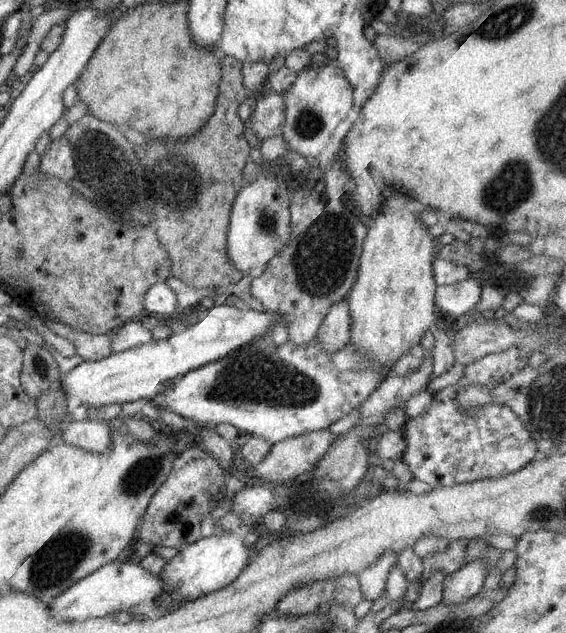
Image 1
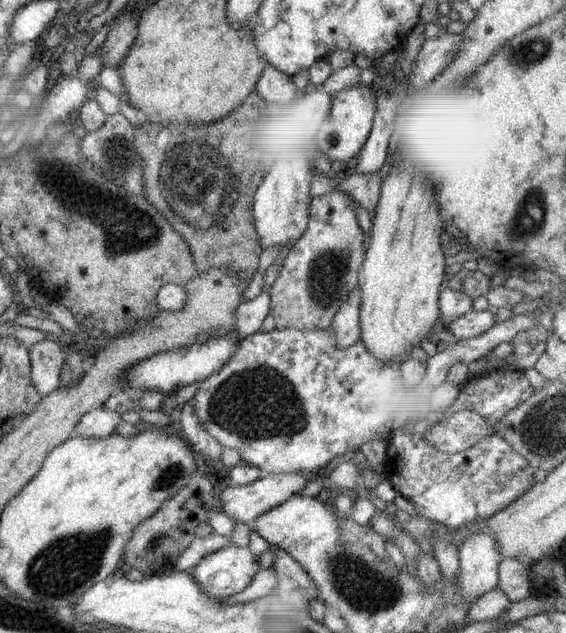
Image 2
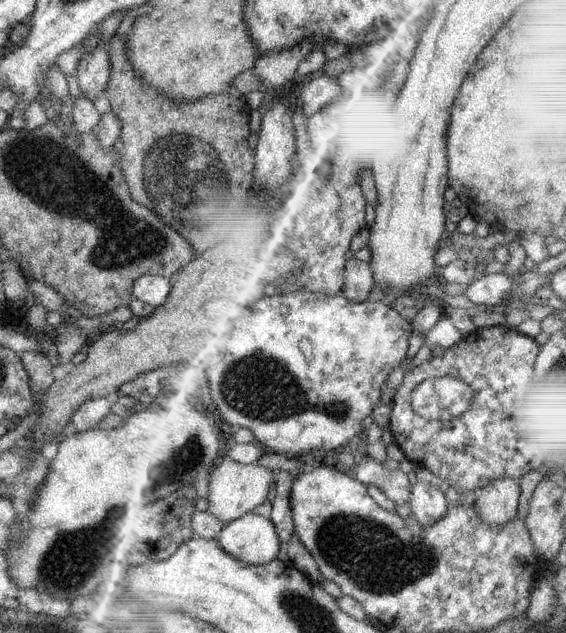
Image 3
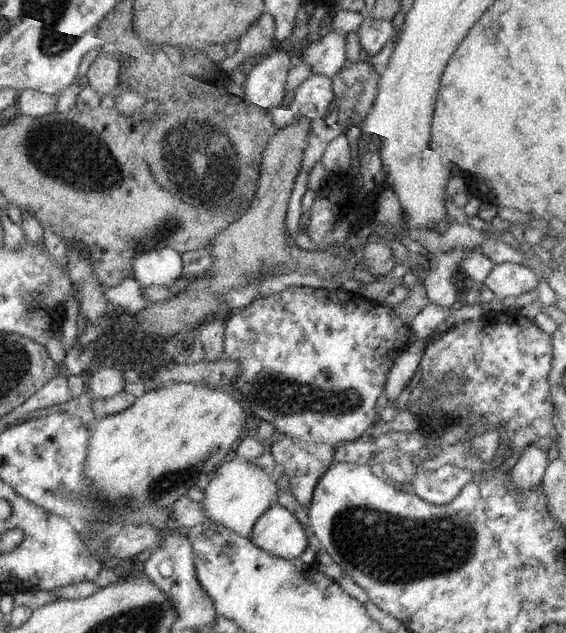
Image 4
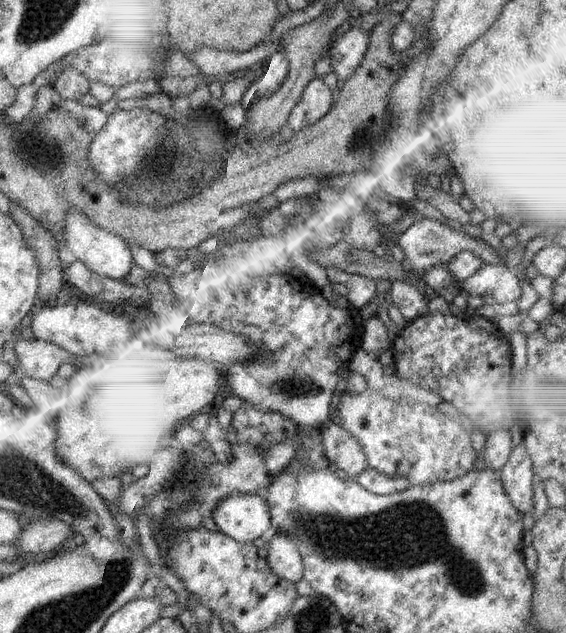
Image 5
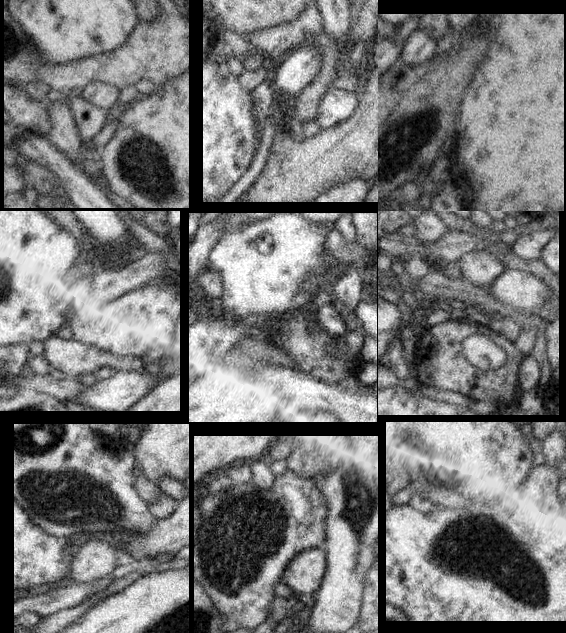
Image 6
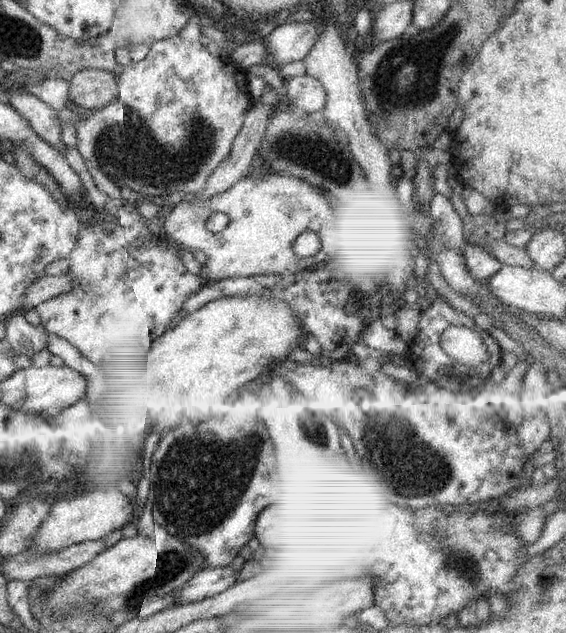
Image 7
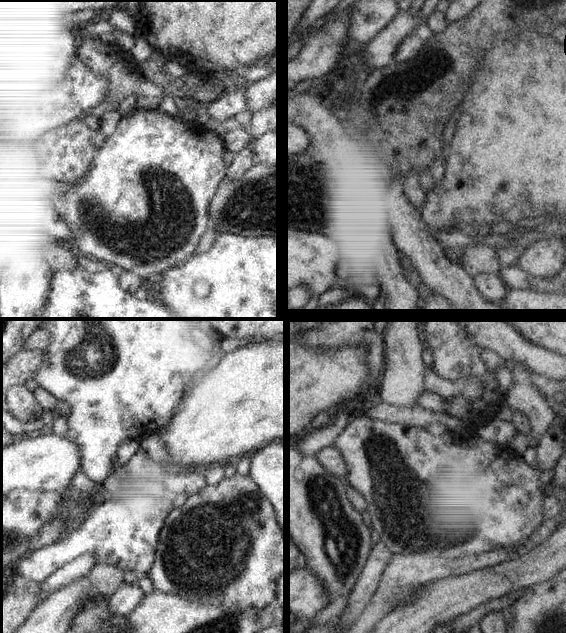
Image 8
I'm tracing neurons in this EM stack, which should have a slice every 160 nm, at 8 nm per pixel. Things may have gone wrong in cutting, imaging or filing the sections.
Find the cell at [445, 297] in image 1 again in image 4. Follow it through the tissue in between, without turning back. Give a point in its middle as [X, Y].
[512, 280]

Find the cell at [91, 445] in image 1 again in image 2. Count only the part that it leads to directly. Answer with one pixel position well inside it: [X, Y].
[101, 423]

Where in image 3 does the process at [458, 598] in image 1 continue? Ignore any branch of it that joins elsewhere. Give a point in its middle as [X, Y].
[497, 503]

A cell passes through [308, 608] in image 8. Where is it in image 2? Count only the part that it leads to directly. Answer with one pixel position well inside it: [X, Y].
[228, 571]

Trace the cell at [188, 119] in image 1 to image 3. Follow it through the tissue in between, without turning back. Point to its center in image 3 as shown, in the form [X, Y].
[189, 40]

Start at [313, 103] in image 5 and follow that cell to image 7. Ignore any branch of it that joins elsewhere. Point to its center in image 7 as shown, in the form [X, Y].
[305, 94]

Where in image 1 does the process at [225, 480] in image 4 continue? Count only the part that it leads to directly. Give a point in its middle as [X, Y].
[289, 459]

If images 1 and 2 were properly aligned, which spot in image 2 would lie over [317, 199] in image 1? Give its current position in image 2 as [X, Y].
[335, 208]

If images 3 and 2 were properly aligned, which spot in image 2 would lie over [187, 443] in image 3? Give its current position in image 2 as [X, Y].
[185, 464]

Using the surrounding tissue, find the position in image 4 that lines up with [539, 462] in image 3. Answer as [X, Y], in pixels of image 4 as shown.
[550, 452]

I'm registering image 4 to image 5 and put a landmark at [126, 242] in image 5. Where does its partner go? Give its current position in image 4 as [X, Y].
[173, 240]

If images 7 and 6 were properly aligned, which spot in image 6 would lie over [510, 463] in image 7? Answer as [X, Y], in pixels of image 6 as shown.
[538, 461]

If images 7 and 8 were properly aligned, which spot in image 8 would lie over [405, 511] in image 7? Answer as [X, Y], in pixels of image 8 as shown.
[417, 563]

